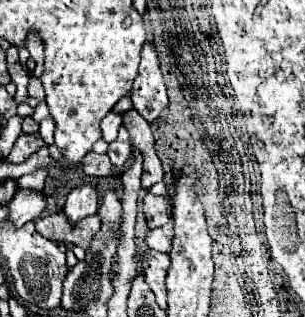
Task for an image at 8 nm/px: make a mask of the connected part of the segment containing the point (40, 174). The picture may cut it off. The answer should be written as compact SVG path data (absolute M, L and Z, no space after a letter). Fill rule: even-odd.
M37 169L37 171L33 171L33 173L29 173L29 175L23 175L23 177L19 177L17 179L17 183L19 183L19 187L21 189L29 189L29 187L35 187L35 189L43 189L43 183L45 183L45 179L47 179L47 169Z

